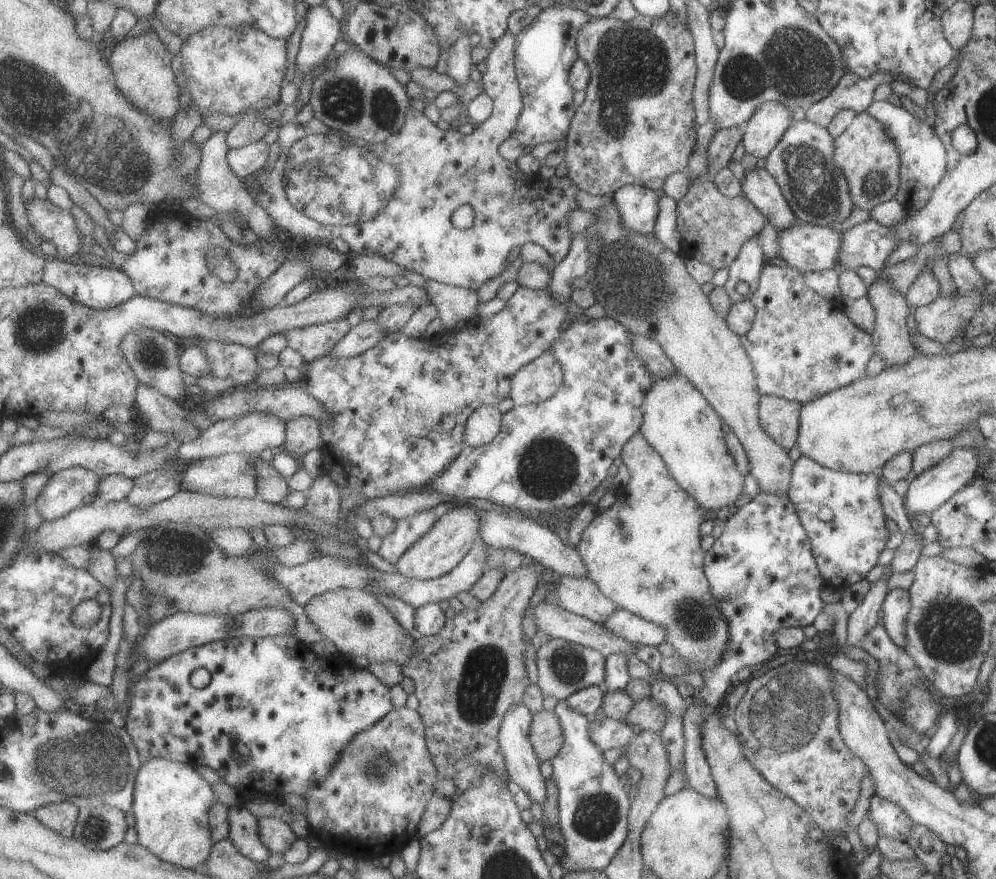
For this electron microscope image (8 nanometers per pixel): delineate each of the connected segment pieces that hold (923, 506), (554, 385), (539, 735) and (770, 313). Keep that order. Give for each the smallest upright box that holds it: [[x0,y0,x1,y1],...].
[[903,448,978,517],[513,352,566,406],[532,709,566,762],[740,264,875,404]]

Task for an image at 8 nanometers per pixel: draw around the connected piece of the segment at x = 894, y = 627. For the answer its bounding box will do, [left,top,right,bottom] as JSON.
[882,588,912,648]

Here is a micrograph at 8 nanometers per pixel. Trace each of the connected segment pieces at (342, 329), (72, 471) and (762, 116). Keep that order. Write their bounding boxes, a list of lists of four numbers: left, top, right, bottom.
[[288,318,353,363],[35,466,101,521],[742,102,794,158]]

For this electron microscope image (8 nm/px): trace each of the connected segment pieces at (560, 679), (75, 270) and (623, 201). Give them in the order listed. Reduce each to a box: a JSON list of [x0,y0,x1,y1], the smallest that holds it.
[[538,639,606,701],[45,258,137,310],[613,185,658,234]]

